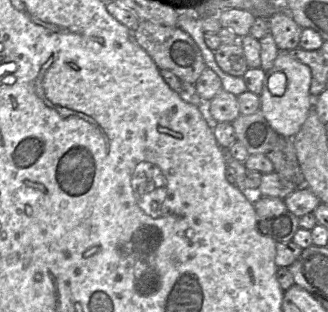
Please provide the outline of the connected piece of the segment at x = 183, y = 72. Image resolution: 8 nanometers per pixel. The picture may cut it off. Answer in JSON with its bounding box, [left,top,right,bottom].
[133,21,207,84]

